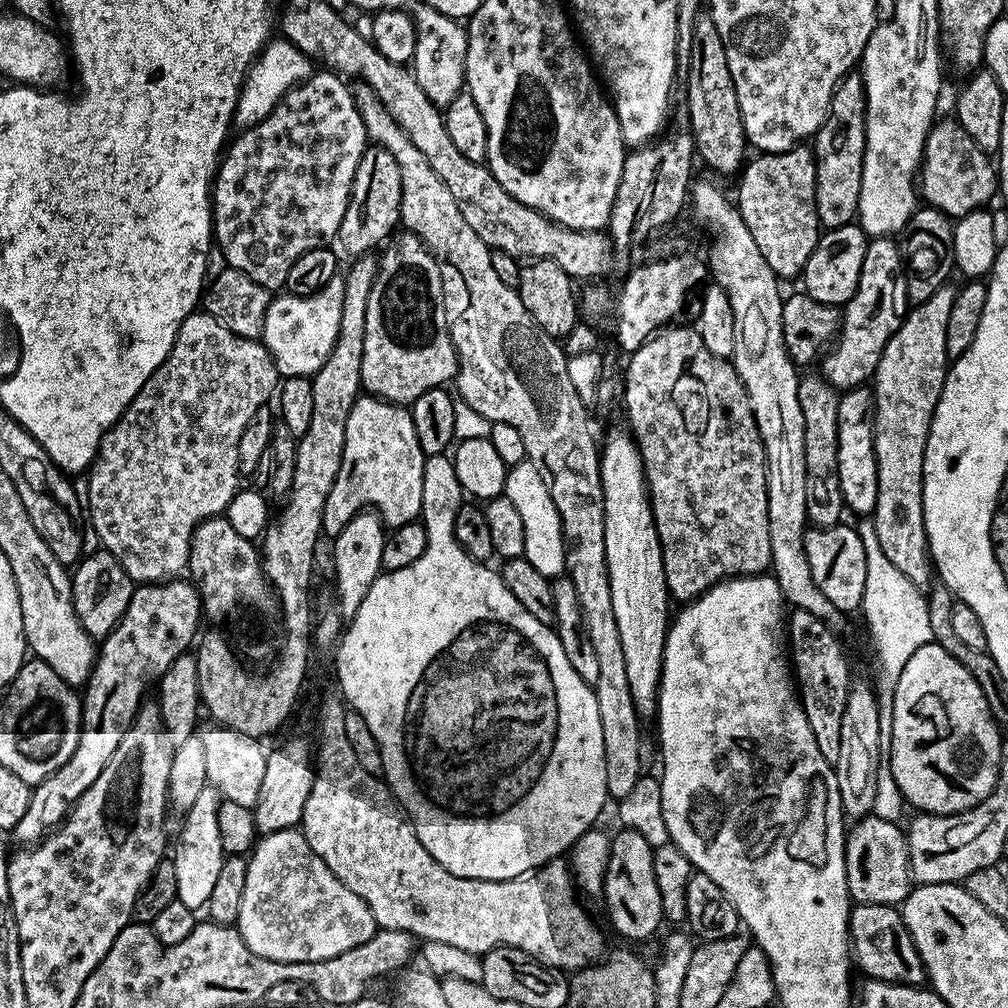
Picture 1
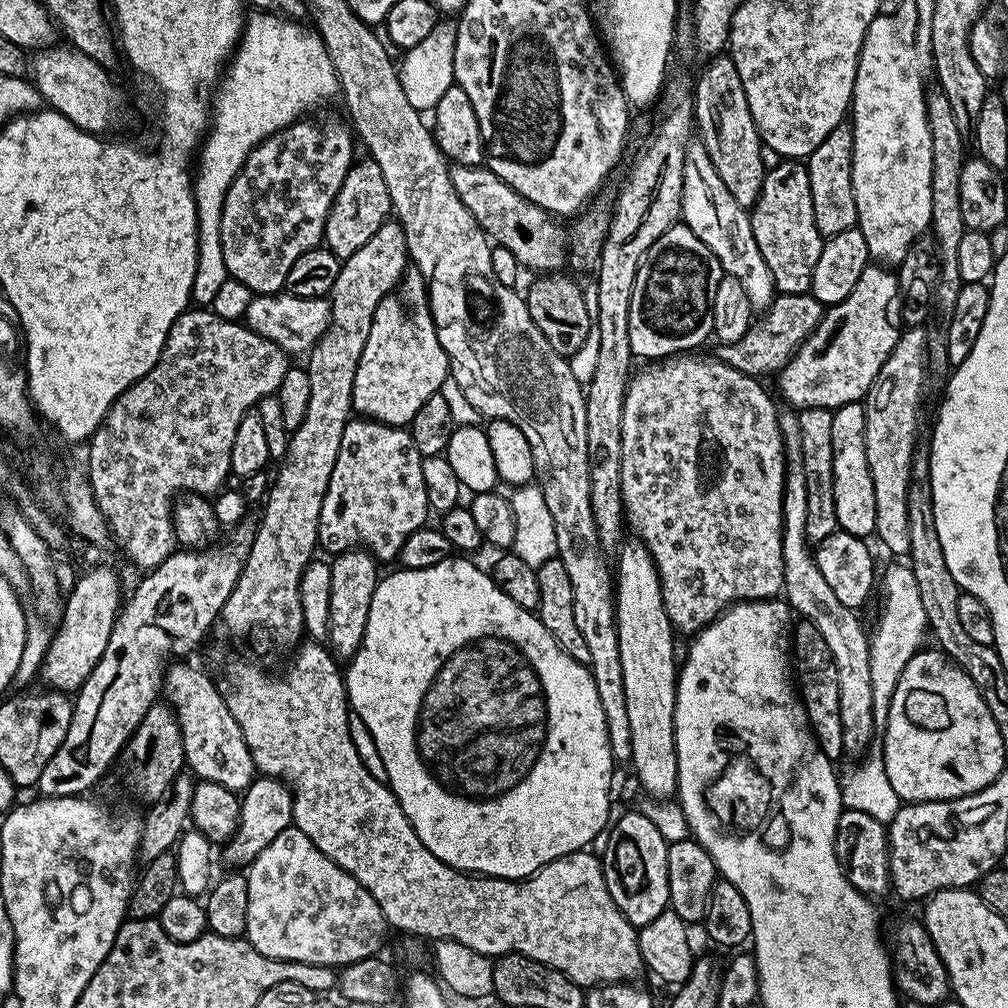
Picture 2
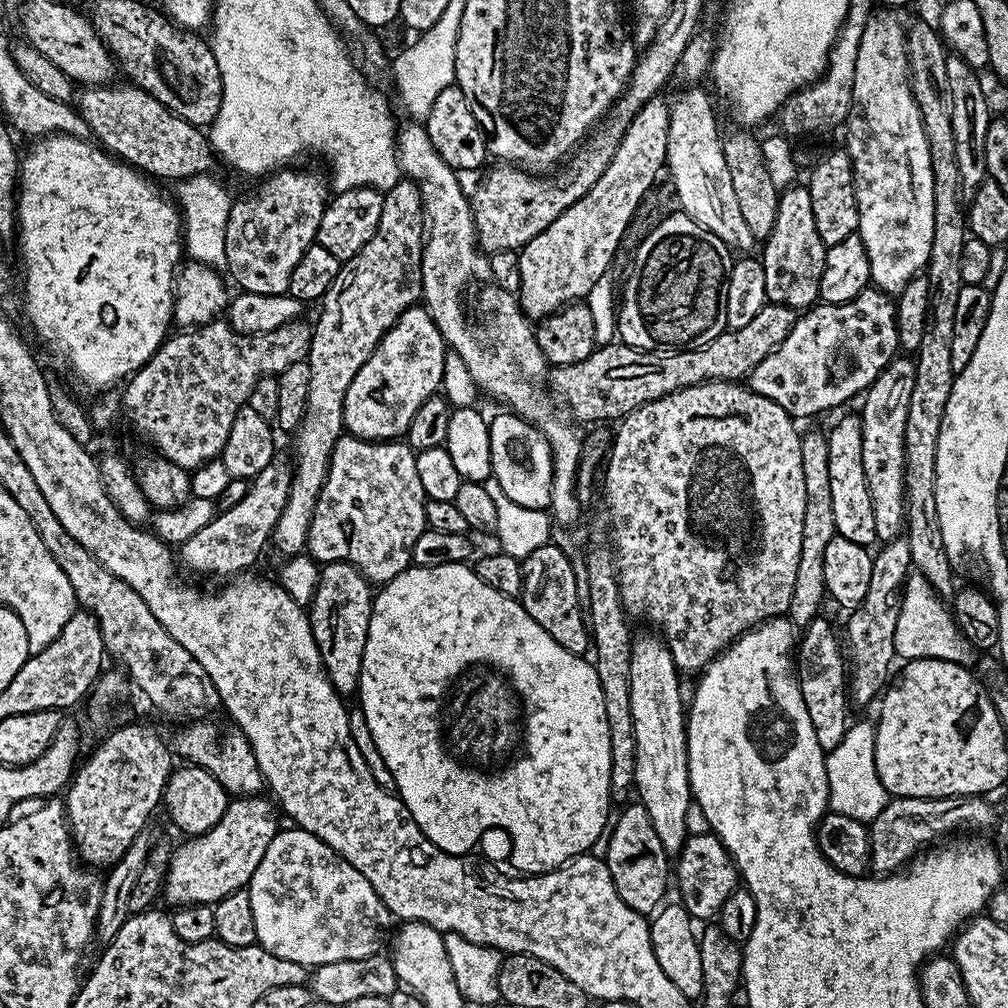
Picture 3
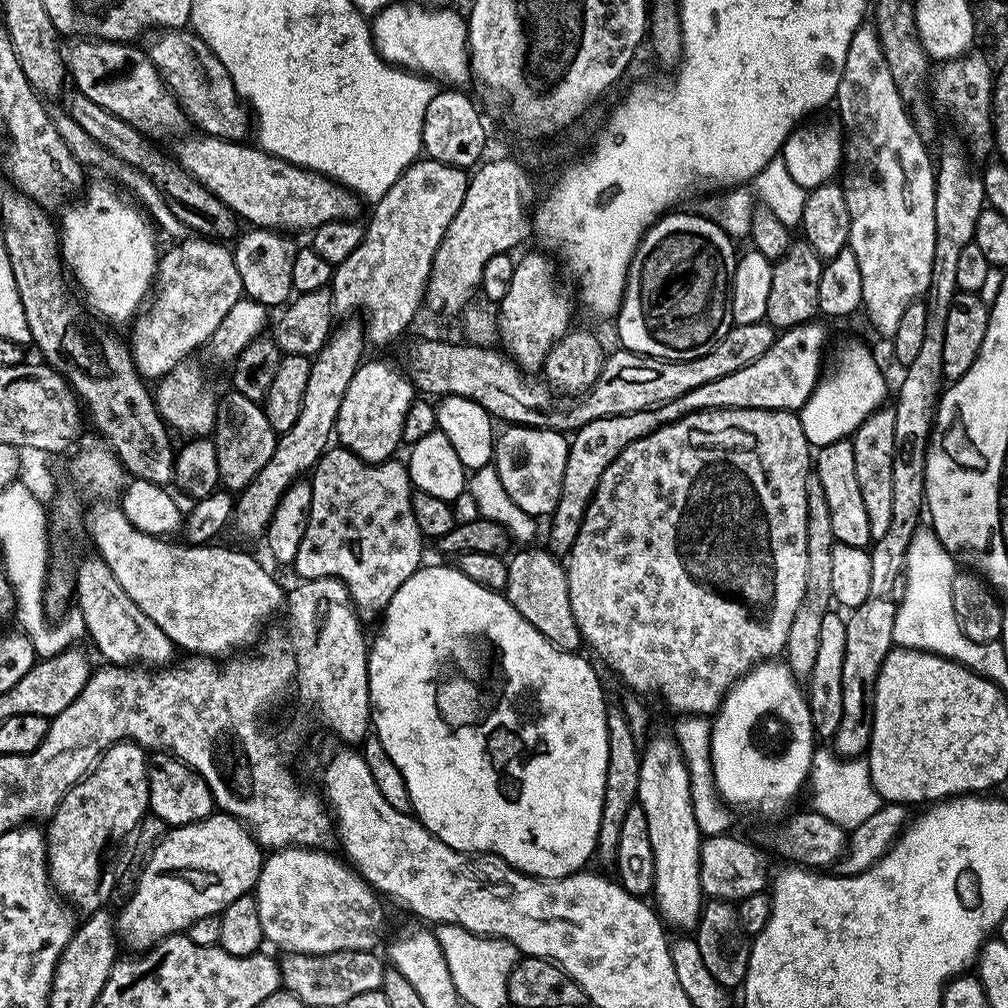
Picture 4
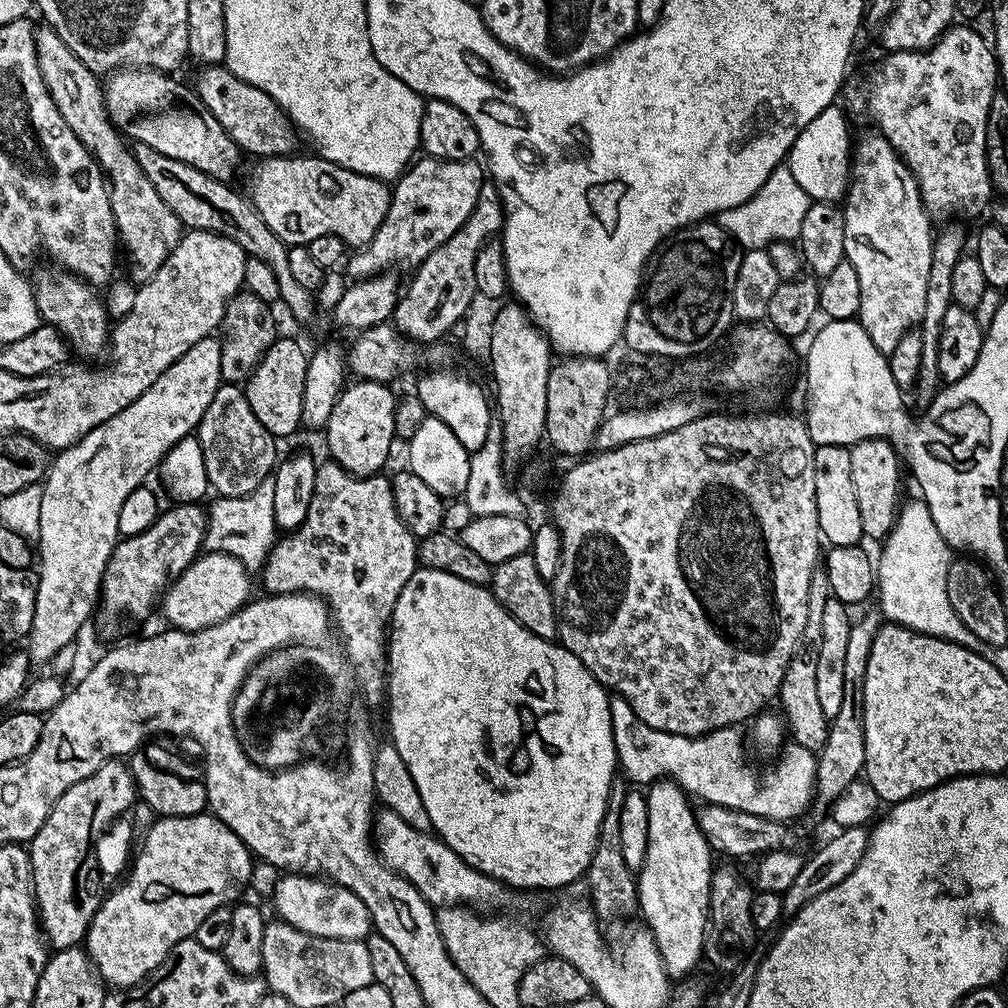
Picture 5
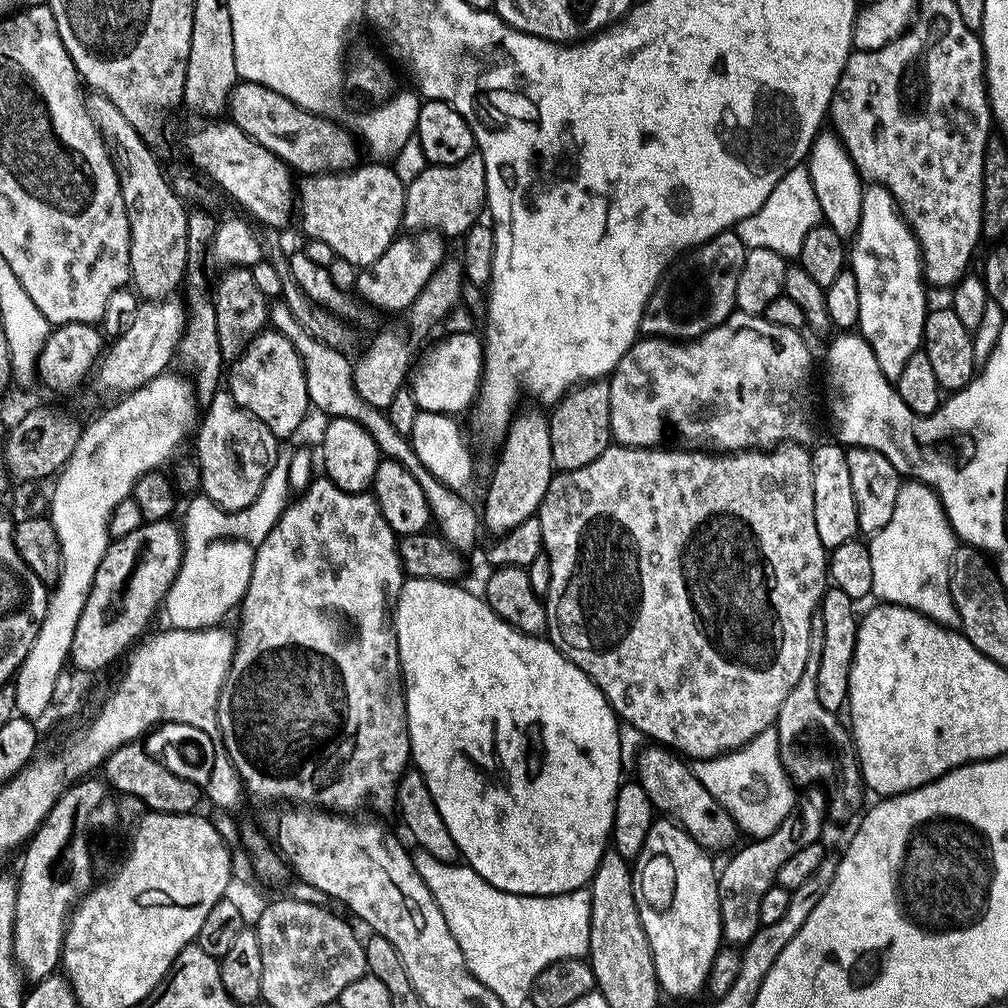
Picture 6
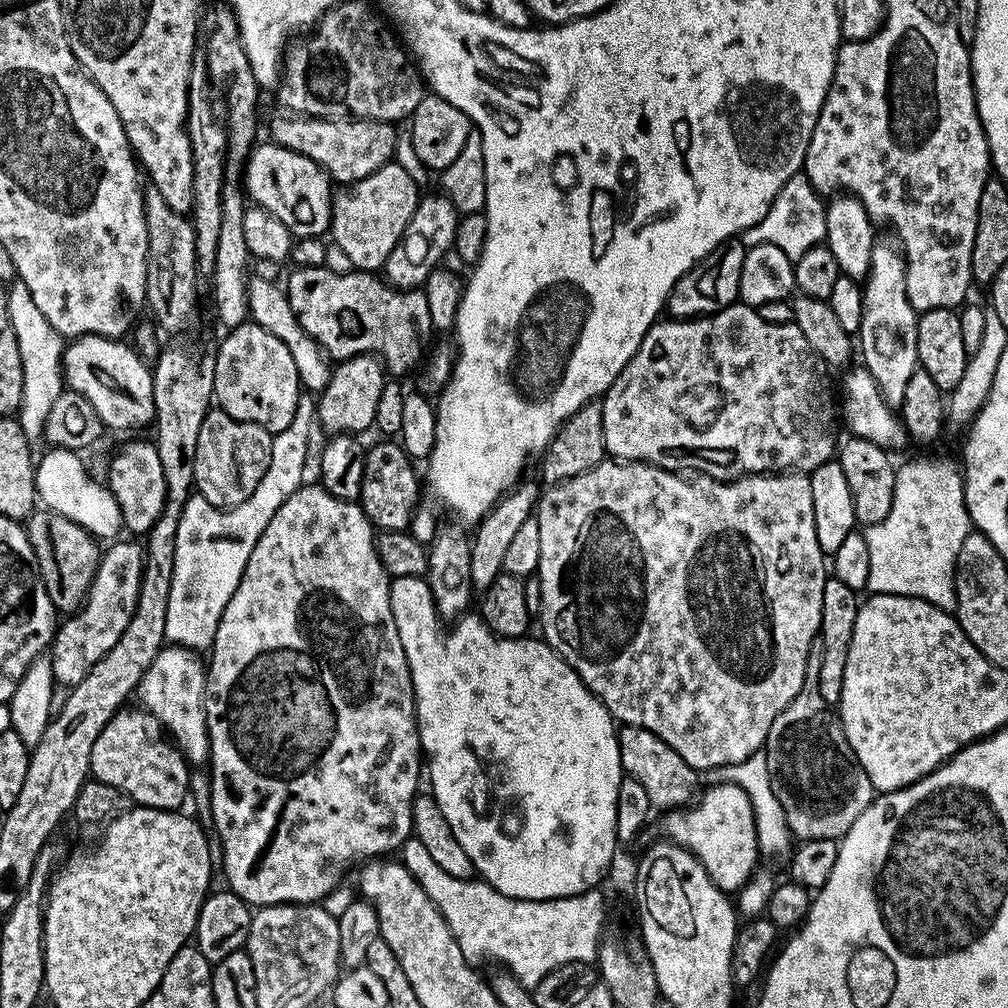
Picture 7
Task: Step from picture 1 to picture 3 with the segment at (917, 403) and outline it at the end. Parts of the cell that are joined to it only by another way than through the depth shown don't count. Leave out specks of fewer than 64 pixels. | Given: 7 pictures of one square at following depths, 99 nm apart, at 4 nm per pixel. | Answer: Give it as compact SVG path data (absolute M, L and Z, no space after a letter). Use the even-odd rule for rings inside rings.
M897 358L884 367L884 371L878 374L878 378L869 386L867 392L863 393L864 409L858 412L862 422L862 470L866 470L866 486L870 490L870 506L874 506L874 530L877 541L887 542L895 540L897 536L905 531L904 516L904 435L906 434L906 410L910 406L910 394L914 391L914 374L916 373L916 361L912 358Z

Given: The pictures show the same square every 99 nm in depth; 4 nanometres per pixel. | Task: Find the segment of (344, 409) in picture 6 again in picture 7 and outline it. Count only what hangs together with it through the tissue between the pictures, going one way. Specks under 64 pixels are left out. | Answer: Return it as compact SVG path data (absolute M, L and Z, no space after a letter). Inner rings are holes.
M255 274L248 277L248 315L251 323L262 326L262 330L270 330L286 350L290 350L290 358L294 358L294 366L298 366L298 378L301 389L308 394L319 394L328 385L332 376L333 365L329 357L320 351L320 347L302 330L298 318L288 301L288 293L277 281L258 278Z

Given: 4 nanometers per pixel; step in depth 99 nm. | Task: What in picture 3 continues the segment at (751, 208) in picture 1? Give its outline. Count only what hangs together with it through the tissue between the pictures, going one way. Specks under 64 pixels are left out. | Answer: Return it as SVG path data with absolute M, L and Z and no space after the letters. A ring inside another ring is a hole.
M793 186L781 191L778 218L774 218L774 230L763 241L762 248L767 303L797 310L813 307L820 300L822 266L828 250L814 227L814 210L810 207L807 187Z

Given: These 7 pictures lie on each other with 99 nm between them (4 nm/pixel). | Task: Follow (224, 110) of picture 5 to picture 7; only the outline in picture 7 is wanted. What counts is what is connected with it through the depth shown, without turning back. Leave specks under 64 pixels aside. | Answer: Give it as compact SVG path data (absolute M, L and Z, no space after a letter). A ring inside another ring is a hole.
M283 114L272 120L271 139L284 148L295 152L301 152L306 158L310 158L318 166L322 166L325 172L337 185L347 186L374 174L382 166L393 163L396 152L396 128L395 123L387 120L362 120L359 118L329 118L327 116L301 116L299 114Z

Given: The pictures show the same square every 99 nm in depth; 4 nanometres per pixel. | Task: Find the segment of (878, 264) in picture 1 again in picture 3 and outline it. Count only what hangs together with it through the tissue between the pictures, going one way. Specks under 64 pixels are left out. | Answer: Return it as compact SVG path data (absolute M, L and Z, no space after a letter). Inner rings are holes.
M875 286L863 288L850 302L841 304L817 303L803 314L797 315L790 334L786 334L786 342L774 350L746 377L747 387L753 392L762 394L762 398L770 398L770 402L778 402L782 410L786 410L793 418L800 416L816 416L819 412L828 412L847 400L852 400L867 392L869 386L884 371L884 367L897 359L898 330L896 329L896 306L893 297L880 291Z

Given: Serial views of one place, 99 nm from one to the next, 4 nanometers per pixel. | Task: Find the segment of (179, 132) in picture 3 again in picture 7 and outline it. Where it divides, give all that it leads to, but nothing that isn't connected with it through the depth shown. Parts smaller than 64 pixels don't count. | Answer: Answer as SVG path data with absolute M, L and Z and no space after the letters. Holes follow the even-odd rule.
M399 162L382 166L374 174L341 187L332 201L331 243L347 254L353 269L370 273L383 269L390 250L398 246L410 218L414 218L421 195L415 178Z

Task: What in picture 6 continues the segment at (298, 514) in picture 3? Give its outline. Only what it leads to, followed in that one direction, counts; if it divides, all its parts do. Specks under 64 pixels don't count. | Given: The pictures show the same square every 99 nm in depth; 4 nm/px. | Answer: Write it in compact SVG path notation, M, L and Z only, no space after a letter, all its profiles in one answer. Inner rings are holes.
M474 150L462 162L424 166L413 180L407 181L403 227L413 232L439 232L445 238L463 237L468 227L481 219L487 198L486 162L480 151Z

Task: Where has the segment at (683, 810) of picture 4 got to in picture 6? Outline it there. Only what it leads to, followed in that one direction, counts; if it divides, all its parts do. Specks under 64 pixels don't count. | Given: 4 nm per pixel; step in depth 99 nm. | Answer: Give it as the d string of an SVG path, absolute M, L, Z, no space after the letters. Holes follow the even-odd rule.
M653 819L650 834L634 861L632 885L640 906L642 926L650 942L654 970L661 989L672 996L696 996L705 991L710 966L722 947L720 935L720 907L718 906L717 873L712 872L713 857L700 847L686 830L674 820Z

